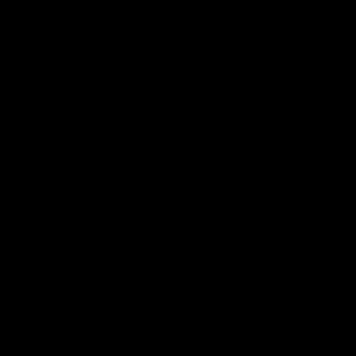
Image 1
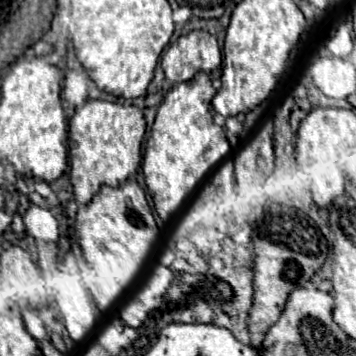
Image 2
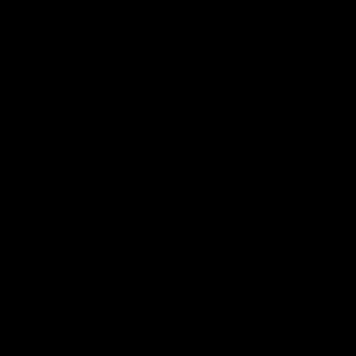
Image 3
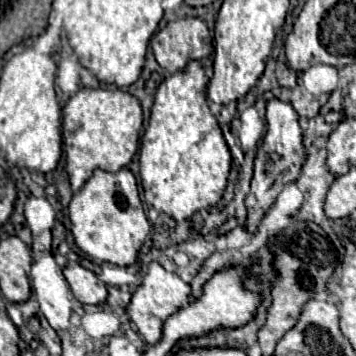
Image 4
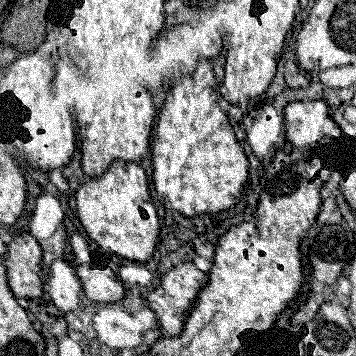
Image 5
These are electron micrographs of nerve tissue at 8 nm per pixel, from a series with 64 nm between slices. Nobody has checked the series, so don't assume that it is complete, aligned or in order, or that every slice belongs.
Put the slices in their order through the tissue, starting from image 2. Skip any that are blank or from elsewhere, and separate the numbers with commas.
2, 4, 5

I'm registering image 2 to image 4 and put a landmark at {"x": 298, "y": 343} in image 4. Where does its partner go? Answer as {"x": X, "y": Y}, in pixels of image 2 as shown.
{"x": 292, "y": 333}

